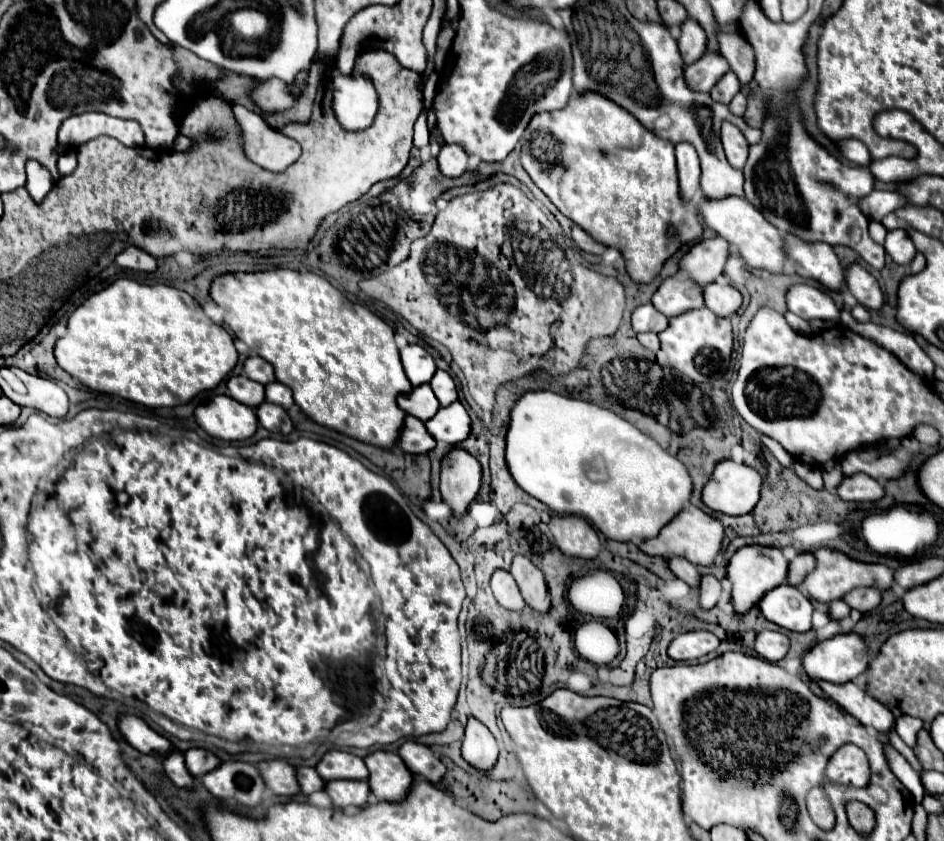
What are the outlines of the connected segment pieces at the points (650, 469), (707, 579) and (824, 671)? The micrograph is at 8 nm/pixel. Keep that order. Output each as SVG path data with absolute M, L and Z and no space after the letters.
M529 391L515 403L507 431L505 457L513 479L523 491L543 501L559 515L569 513L589 519L595 529L615 541L641 543L653 539L679 511L683 511L693 493L687 467L655 439L641 433L613 411L551 391Z
M703 575L701 577L701 587L699 587L699 603L703 609L711 609L721 595L721 583L713 575Z
M855 633L835 635L817 643L807 655L803 655L801 661L811 679L829 683L849 683L869 665L865 643Z

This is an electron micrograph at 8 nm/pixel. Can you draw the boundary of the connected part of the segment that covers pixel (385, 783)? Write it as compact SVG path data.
M373 751L363 757L369 769L369 789L371 795L381 801L399 801L409 791L413 783L413 773L407 769L403 759L391 751Z

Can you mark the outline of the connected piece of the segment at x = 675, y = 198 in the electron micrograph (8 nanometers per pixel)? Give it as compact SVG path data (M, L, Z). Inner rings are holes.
M585 91L585 93L575 93L575 97L567 103L567 107L559 109L559 111L541 111L541 113L535 113L529 121L529 127L527 127L527 133L529 133L529 147L531 149L525 149L523 151L523 169L529 173L529 177L533 179L533 183L549 197L549 201L565 215L569 217L573 223L581 225L583 229L587 229L587 233L597 239L599 243L605 243L609 247L617 247L621 249L623 257L625 257L625 263L627 263L627 271L631 275L633 281L637 283L649 283L653 281L653 277L659 273L663 261L667 257L671 257L681 245L689 243L689 241L697 241L701 239L701 231L703 227L701 225L695 225L695 217L683 209L683 203L681 203L681 197L679 197L679 183L677 183L677 167L675 167L675 155L673 155L673 143L653 135L649 129L645 129L627 109L619 107L617 103L613 103L611 99L605 99L603 95L595 93L595 91Z

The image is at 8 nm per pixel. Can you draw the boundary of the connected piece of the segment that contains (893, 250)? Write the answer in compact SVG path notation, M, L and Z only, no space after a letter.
M905 229L889 231L883 247L893 257L893 261L899 265L909 265L917 253L917 249L915 249L915 245Z

